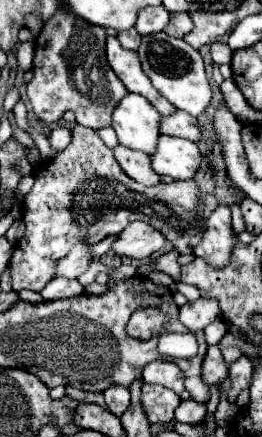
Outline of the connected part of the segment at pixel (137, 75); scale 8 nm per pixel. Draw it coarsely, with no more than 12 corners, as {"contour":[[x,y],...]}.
{"contour":[[106,36],[106,56],[128,92],[144,96],[162,116],[174,106],[150,84],[136,52]]}

